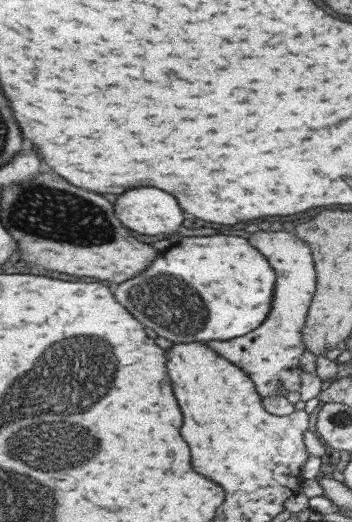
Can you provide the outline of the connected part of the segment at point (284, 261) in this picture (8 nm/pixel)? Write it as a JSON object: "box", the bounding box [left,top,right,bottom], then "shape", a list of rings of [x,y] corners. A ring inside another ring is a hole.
{"box":[201,231,316,397],"shape":[[[256,231],[256,233],[252,233],[248,237],[248,243],[266,257],[266,261],[270,263],[270,267],[276,273],[274,295],[272,295],[272,301],[270,301],[270,313],[266,315],[266,319],[262,321],[260,327],[255,327],[252,330],[252,335],[248,333],[229,340],[201,341],[201,343],[204,343],[206,347],[216,351],[218,355],[228,359],[230,363],[240,368],[252,380],[255,390],[260,397],[273,396],[276,394],[275,389],[279,385],[288,391],[299,391],[300,378],[298,374],[301,373],[301,369],[298,365],[298,356],[305,351],[305,347],[301,342],[301,329],[305,324],[307,311],[315,292],[314,283],[316,283],[314,281],[314,269],[312,269],[310,249],[294,233],[286,233],[286,231]]]}

